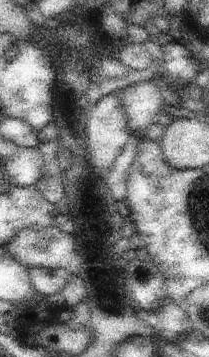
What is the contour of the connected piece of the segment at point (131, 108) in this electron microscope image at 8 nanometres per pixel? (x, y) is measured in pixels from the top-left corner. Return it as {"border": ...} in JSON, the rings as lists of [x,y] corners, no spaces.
{"border":[[[140,81],[132,87],[124,87],[116,95],[120,97],[120,105],[126,111],[132,137],[138,135],[140,139],[144,139],[146,129],[154,123],[154,115],[160,111],[160,105],[164,105],[160,97],[160,83]]]}

